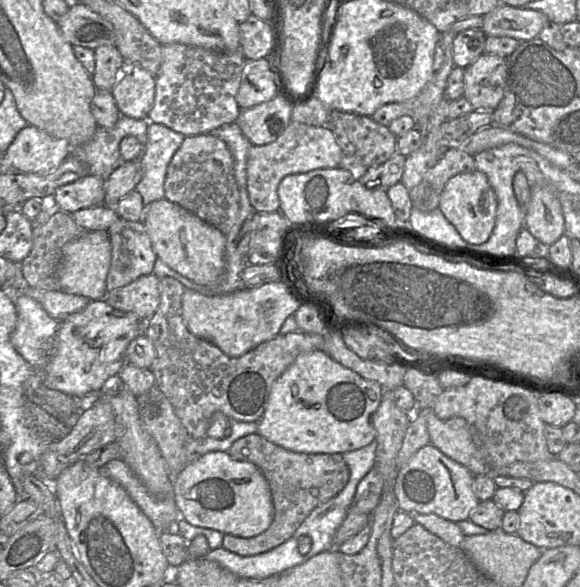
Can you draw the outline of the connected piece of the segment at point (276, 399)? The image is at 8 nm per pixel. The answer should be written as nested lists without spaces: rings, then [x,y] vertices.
[[[322,351],[301,353],[273,383],[256,434],[295,453],[343,454],[355,451],[376,440],[372,417],[381,403],[383,392],[379,383],[362,378]]]

